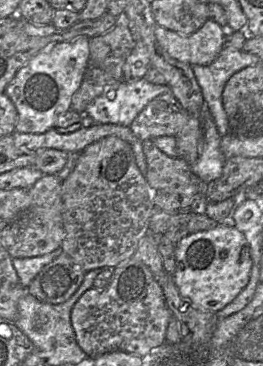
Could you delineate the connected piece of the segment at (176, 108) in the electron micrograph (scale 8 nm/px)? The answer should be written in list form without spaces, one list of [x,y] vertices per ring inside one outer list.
[[[170,91],[151,100],[129,127],[142,141],[159,136],[176,136],[189,116]]]

